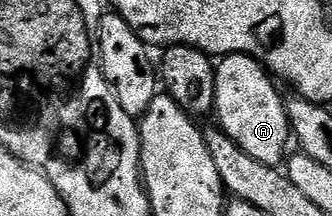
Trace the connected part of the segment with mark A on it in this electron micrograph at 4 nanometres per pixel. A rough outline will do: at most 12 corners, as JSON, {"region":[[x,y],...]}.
{"region":[[224,55],[218,126],[249,157],[279,167],[292,146],[284,96],[266,67]]}

